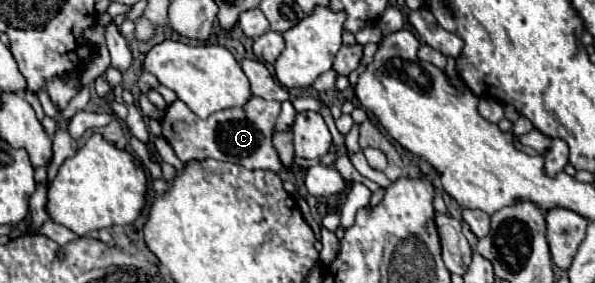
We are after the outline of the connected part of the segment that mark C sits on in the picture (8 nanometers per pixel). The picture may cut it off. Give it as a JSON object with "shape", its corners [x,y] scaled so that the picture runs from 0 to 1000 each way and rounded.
{"shape":[[[424,343],[420,364],[413,364],[413,378],[366,392],[343,428],[343,420],[333,420],[316,385],[313,364],[292,357],[279,385],[279,406],[272,413],[272,477],[289,512],[299,562],[306,562],[309,576],[366,562],[366,569],[407,583],[413,597],[450,597],[464,611],[474,590],[467,541],[457,519],[461,435],[467,406],[471,406],[467,357],[447,357],[447,350]]]}

